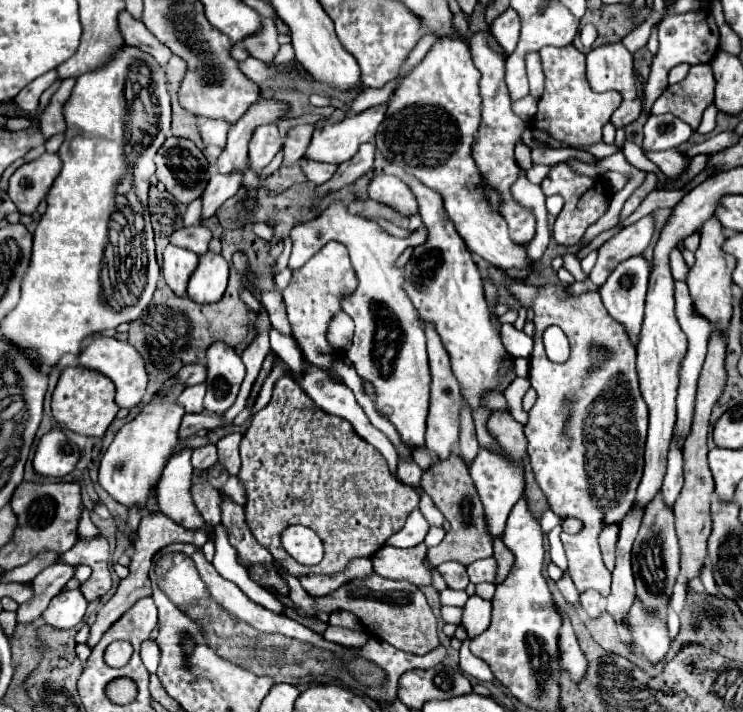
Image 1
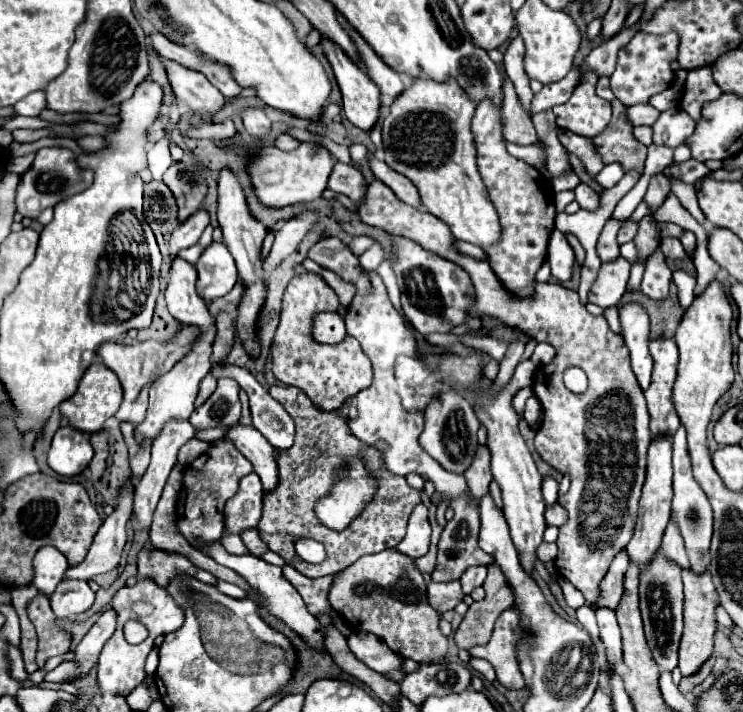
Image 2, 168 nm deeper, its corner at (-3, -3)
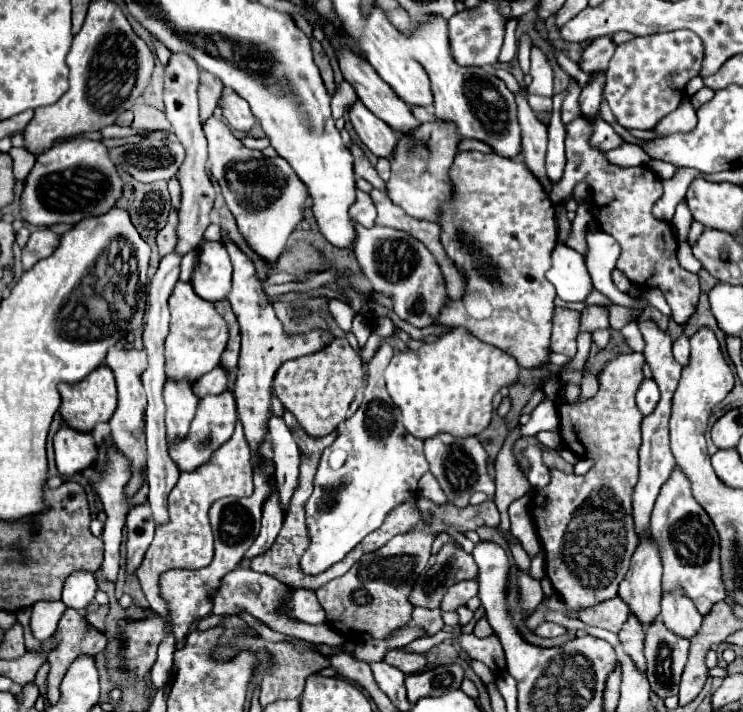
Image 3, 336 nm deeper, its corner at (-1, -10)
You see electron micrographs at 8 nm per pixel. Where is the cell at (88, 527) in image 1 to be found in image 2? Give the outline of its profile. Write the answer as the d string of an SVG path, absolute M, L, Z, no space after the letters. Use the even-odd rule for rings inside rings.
M42 547L34 557L34 579L38 591L52 593L68 567L66 557L56 547Z

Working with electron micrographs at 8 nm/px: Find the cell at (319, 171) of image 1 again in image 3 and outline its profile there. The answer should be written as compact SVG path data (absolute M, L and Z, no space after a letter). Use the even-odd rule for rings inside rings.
M358 190L356 202L354 202L354 208L350 208L350 214L354 216L354 220L358 220L358 224L372 228L374 220L376 220L376 206L374 206L370 194Z

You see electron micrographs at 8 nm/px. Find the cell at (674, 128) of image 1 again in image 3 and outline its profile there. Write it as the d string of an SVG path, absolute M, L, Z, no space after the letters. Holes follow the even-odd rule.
M690 100L682 102L672 114L668 114L660 124L658 128L654 130L660 138L662 136L668 136L668 134L674 134L674 132L690 132L694 126L696 126L698 118L696 118L696 108L692 106Z

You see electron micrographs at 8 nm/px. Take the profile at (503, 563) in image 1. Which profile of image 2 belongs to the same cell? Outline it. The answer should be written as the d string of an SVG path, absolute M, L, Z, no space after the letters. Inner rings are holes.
M488 565L488 577L482 587L486 591L486 597L470 605L460 627L454 631L454 643L458 649L468 651L476 645L486 645L490 641L498 615L514 603L514 589L502 573L500 565Z

